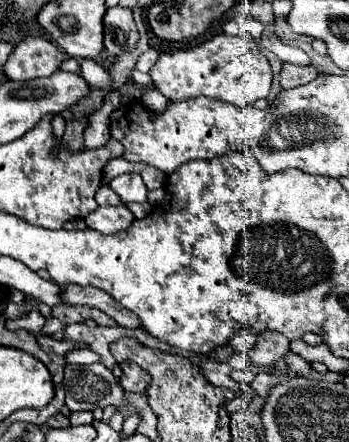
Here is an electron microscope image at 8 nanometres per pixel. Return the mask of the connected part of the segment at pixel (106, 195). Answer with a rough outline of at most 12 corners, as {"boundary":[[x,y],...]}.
{"boundary":[[103,185],[95,199],[101,207],[121,205],[119,197]]}

